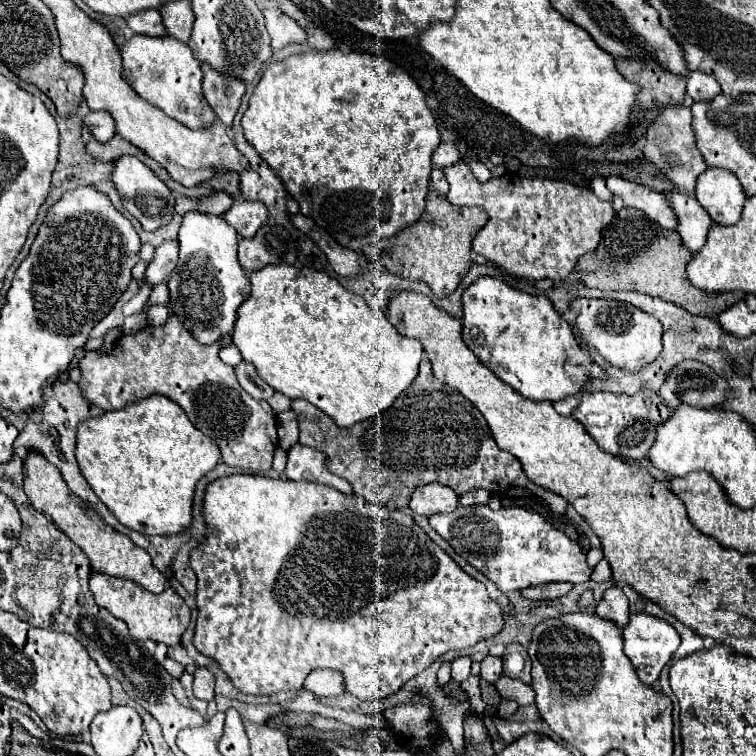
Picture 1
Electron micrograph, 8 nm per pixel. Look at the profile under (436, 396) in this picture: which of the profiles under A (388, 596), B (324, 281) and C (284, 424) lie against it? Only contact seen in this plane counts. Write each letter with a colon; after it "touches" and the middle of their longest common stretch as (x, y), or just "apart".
A: touches (377, 505)
B: touches (366, 418)
C: touches (297, 422)

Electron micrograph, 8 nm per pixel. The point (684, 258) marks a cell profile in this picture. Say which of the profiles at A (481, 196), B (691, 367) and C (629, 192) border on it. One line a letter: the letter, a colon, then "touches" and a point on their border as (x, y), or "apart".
A: touches (597, 245)
B: apart
C: touches (650, 218)

